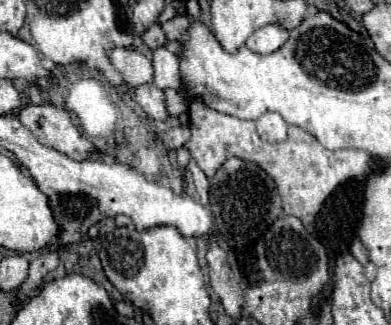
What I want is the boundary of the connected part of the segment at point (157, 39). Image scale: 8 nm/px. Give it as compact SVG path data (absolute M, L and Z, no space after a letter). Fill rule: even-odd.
M157 23L157 27L149 27L149 29L141 35L141 39L143 39L143 43L145 43L149 49L157 49L157 47L163 47L163 45L165 45L165 33L163 33L163 29L159 27L159 23Z

